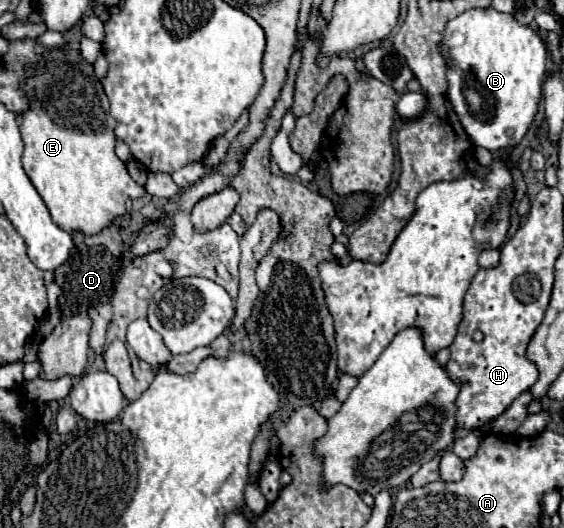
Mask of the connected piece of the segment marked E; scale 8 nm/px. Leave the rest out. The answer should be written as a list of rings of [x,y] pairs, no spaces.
[[[72,46],[46,48],[36,64],[24,68],[24,82],[20,90],[28,98],[28,108],[20,114],[20,132],[24,140],[22,164],[34,188],[48,206],[52,220],[60,228],[66,232],[78,230],[82,234],[96,234],[124,214],[126,200],[138,199],[146,194],[146,188],[130,178],[126,164],[114,154],[116,122],[110,116],[108,98],[102,84],[96,78],[92,64],[82,58],[80,50]]]

